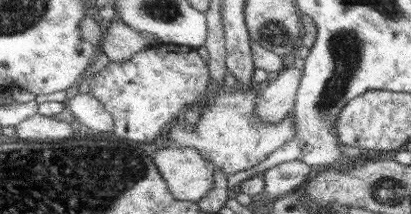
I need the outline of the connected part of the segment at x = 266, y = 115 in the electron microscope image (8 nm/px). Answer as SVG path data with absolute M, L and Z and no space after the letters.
M296 67L281 69L276 78L262 86L254 114L266 123L280 122L293 110L302 71Z

